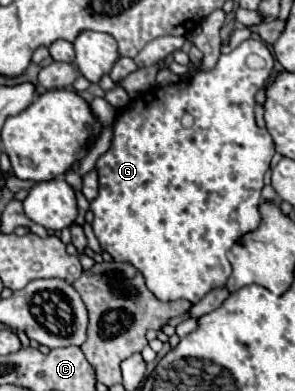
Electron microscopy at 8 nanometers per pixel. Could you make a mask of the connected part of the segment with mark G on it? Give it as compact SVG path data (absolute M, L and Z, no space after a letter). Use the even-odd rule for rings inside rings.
M249 38L249 40L241 42L237 48L233 48L229 54L221 54L215 68L201 70L195 76L191 76L189 80L181 80L181 82L171 84L167 88L153 88L151 92L147 92L147 94L139 96L137 100L133 100L133 104L117 116L113 146L109 148L109 152L105 152L97 160L99 196L91 202L91 212L95 216L93 232L95 232L101 248L105 252L109 252L113 256L113 260L127 262L143 274L147 288L155 294L157 300L169 302L169 300L183 298L183 300L189 300L191 304L197 304L213 288L223 288L227 284L227 278L231 276L231 264L227 260L227 252L229 252L231 244L235 244L235 240L239 240L239 236L245 236L247 232L251 232L251 228L259 228L259 204L263 202L261 190L265 186L263 176L271 166L271 158L275 154L275 144L271 140L271 134L257 126L253 108L257 104L255 94L271 82L273 66L275 66L275 60L273 60L271 52L267 50L267 46L259 40ZM185 112L193 114L193 118L195 118L191 128L183 128L183 124L181 124L181 116Z

